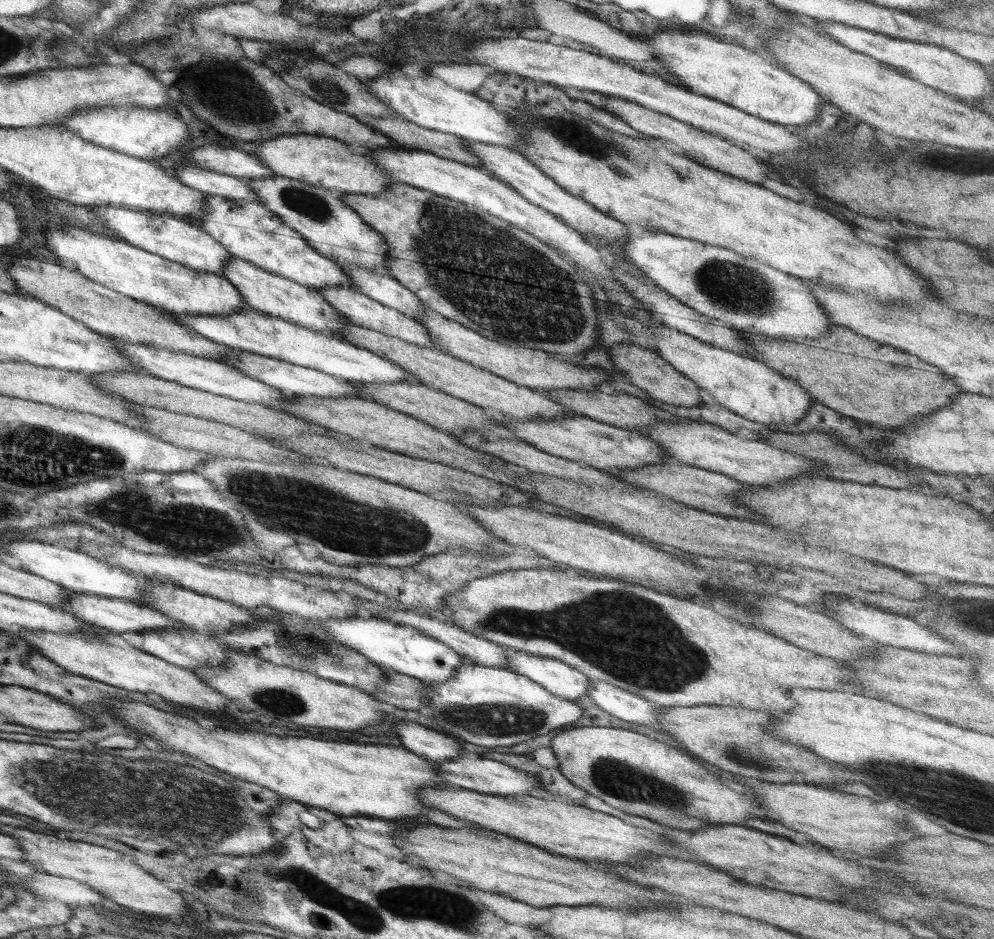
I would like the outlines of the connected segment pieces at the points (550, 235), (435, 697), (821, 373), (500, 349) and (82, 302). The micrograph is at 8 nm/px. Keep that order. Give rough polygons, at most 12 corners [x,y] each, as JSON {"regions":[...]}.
{"regions":[[[426,151],[364,155],[395,182],[470,202],[570,256],[648,328],[642,301],[582,233],[486,169]],[[464,665],[422,714],[480,746],[517,745],[584,714],[512,670]],[[832,326],[742,328],[747,356],[815,402],[906,426],[964,393],[940,367]],[[431,309],[439,350],[534,390],[607,390],[602,367],[509,347]],[[64,264],[8,271],[20,294],[101,335],[215,361],[229,347]]]}

